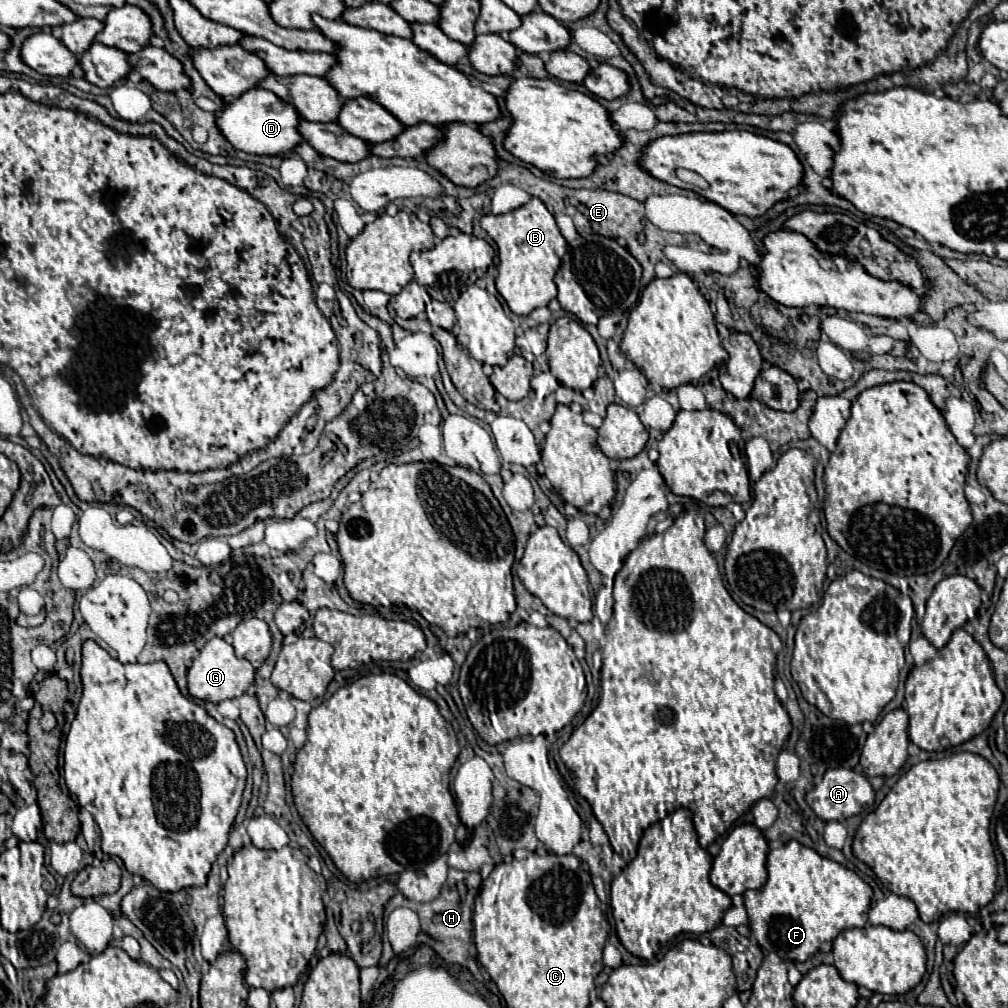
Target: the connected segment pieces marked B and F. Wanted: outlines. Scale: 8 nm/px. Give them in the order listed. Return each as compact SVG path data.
M532 197L532 201L510 213L484 215L480 219L480 225L498 245L500 265L496 289L506 301L508 309L514 315L528 315L536 307L546 307L558 293L554 275L560 267L562 255L568 249L568 243L546 205L540 199Z
M790 841L770 849L766 869L768 881L760 889L744 893L752 935L764 953L774 953L782 961L804 963L824 941L832 941L842 929L866 925L872 889L836 861L820 857L798 841Z

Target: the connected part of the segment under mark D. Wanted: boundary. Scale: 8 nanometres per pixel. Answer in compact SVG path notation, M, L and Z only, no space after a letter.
M256 87L234 101L226 101L226 107L218 113L218 127L224 137L234 145L234 149L254 153L254 155L280 155L290 153L302 143L302 133L298 133L302 117L294 113L292 105L278 101L278 97L262 87Z

